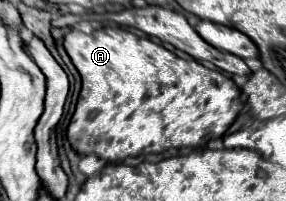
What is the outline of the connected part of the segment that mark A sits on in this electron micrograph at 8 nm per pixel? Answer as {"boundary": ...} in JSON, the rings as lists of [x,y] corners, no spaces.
{"boundary":[[[99,28],[91,34],[71,30],[65,36],[65,50],[83,82],[75,114],[67,128],[67,138],[79,154],[93,152],[107,162],[115,162],[169,148],[201,148],[209,140],[223,136],[241,110],[239,88],[229,76],[209,70],[197,60],[181,58],[151,38],[135,36],[125,28]]]}

